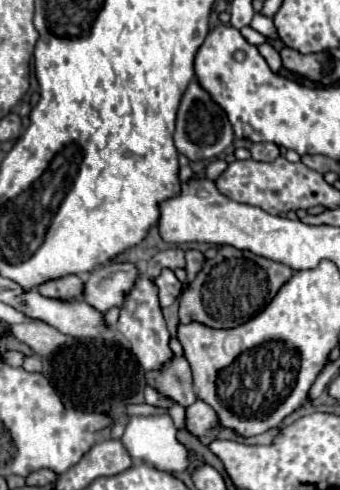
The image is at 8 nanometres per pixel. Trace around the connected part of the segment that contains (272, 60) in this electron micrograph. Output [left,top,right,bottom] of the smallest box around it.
[257,42,281,72]

